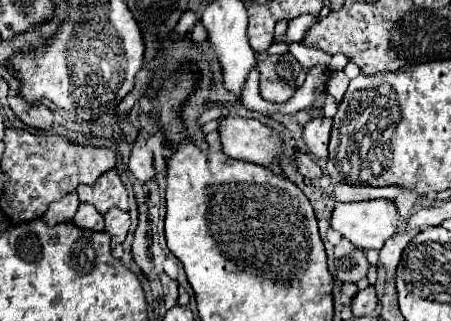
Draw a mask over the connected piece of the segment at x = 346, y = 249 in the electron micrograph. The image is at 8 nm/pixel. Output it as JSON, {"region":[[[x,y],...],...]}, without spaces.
{"region":[[[347,239],[335,247],[335,273],[341,283],[357,283],[367,275],[369,261],[365,259],[363,251],[351,245]]]}

